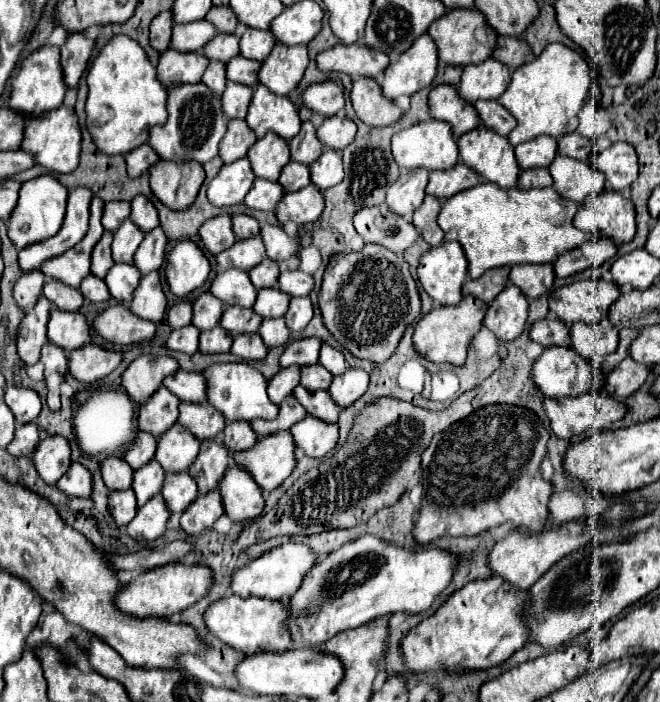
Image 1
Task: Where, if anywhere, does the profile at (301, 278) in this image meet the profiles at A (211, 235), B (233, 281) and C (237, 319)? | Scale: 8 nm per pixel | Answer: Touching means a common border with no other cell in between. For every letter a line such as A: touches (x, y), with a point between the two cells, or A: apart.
A: apart
B: apart
C: apart

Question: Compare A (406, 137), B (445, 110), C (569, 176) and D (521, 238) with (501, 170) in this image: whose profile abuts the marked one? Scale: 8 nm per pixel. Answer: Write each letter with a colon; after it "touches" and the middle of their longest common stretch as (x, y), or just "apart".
A: touches (456, 149)
B: touches (468, 131)
C: apart
D: touches (499, 186)

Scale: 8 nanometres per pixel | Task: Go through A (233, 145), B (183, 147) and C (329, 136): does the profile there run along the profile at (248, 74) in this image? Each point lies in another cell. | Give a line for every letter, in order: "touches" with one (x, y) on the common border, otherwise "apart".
A: apart
B: apart
C: apart

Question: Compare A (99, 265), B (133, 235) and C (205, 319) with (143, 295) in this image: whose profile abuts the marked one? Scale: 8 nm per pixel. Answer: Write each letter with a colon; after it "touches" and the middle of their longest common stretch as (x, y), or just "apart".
A: apart
B: apart
C: apart

